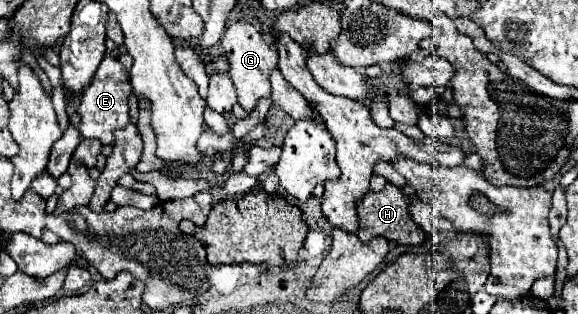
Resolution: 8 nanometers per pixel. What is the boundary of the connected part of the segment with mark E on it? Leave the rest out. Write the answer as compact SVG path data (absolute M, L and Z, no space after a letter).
M106 55L90 83L90 87L82 93L82 103L78 107L78 113L82 117L80 123L80 133L84 139L96 137L100 139L104 145L112 145L114 135L112 131L116 129L124 129L124 125L128 125L130 115L128 115L128 97L132 93L132 87L128 83L128 73L124 69L124 65L116 59Z

